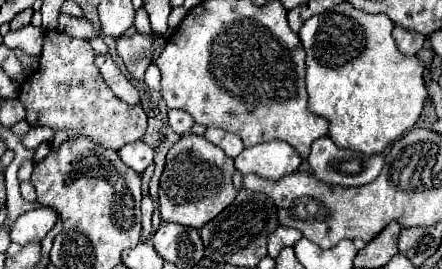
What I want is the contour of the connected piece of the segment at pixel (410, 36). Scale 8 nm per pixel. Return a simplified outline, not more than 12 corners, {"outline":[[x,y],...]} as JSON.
{"outline":[[394,26],[394,40],[402,54],[416,56],[424,36]]}

